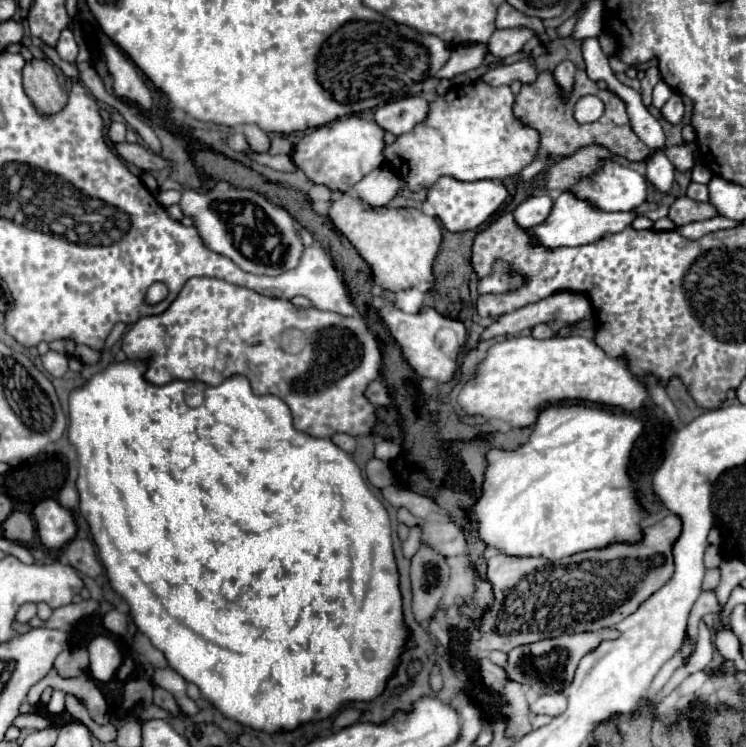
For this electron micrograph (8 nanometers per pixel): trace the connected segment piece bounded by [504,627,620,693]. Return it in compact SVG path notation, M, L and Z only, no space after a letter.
M604 627L600 631L584 631L584 633L572 633L572 635L560 635L554 639L542 639L530 645L520 645L508 651L508 661L504 665L504 671L510 681L518 683L530 683L530 689L538 689L538 693L560 693L576 673L576 667L580 659L588 653L592 653L602 641L618 639L620 631L614 627Z

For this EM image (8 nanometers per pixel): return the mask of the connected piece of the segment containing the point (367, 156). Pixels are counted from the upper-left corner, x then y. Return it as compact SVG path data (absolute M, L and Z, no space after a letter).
M348 115L344 119L336 119L324 127L318 127L306 133L298 145L294 147L292 161L302 169L314 183L326 185L328 189L348 191L362 177L384 163L384 129L372 117Z

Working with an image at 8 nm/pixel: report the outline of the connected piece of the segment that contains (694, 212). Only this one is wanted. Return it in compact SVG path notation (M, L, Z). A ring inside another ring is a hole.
M678 197L668 213L668 217L674 221L676 227L688 225L692 221L712 219L716 215L718 215L718 211L712 203L698 203L698 201L692 201L688 197Z

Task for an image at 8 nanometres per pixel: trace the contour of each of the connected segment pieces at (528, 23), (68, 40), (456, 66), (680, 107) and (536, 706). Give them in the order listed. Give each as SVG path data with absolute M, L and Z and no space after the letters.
M502 3L502 5L500 5L500 9L498 9L496 27L498 27L498 29L528 27L528 29L532 29L534 33L537 33L539 38L542 41L544 40L544 43L550 43L550 39L544 30L545 28L542 27L542 21L540 21L538 17L528 17L528 15L524 15L522 11L514 9L514 7L512 7L512 5L508 5L508 3Z
M64 29L62 35L60 35L60 41L56 45L56 51L60 55L62 61L68 61L68 63L76 63L76 55L78 55L78 45L76 45L76 39L74 39L74 33L70 29Z
M460 45L452 51L450 61L436 73L435 77L452 79L458 73L466 73L486 63L500 64L502 59L492 55L486 45Z
M674 93L674 95L666 101L666 105L662 107L662 115L664 115L670 123L678 123L678 121L682 119L682 115L684 115L684 103L682 103L680 95Z
M562 693L560 695L542 695L530 705L530 711L550 715L550 717L558 717L566 711L566 699Z

